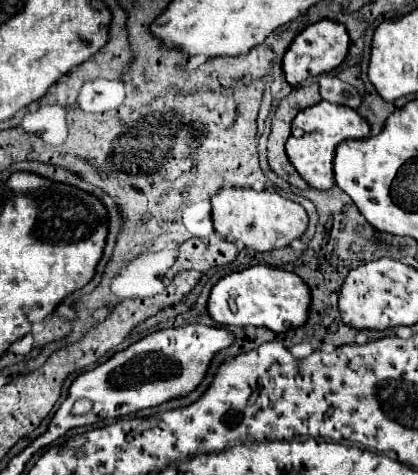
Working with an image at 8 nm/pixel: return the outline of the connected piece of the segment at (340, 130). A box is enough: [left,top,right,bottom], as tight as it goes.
[286,102,370,190]

